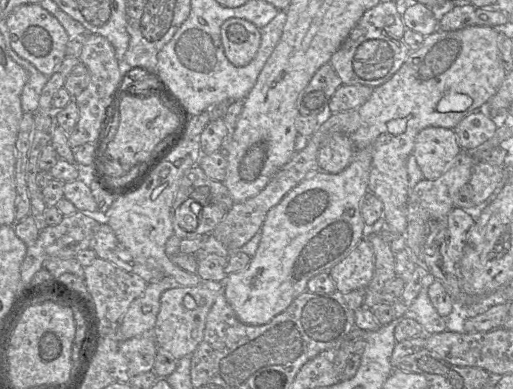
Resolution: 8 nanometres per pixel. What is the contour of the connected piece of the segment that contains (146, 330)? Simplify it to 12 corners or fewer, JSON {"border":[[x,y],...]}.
{"border":[[165,276],[148,284],[117,326],[117,340],[151,335],[161,295],[180,286]]}

